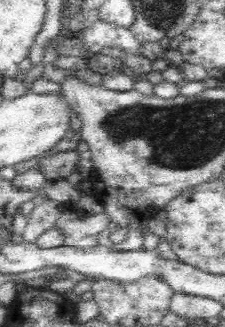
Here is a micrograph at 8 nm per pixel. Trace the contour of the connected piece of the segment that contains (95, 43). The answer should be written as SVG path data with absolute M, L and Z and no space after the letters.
M98 20L82 33L86 49L99 54L104 47L119 46L129 53L139 55L140 42L130 29L116 27L113 23Z

